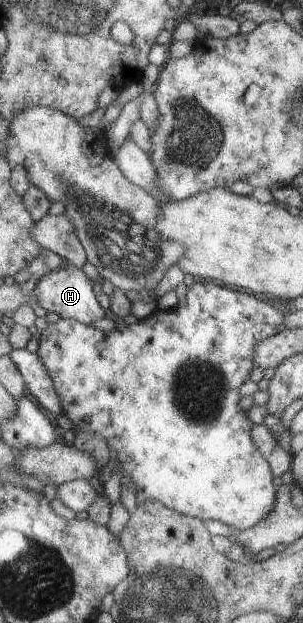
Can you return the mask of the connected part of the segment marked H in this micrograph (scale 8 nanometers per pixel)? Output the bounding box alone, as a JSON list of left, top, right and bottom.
[33,265,108,325]

